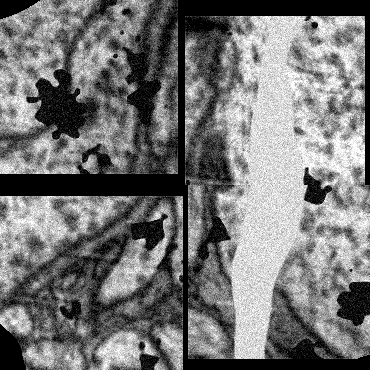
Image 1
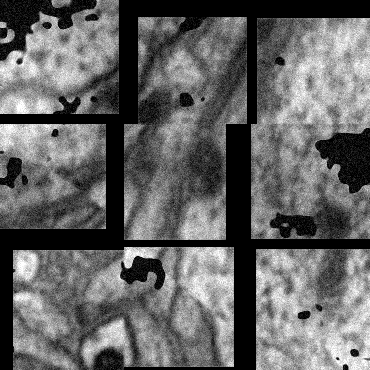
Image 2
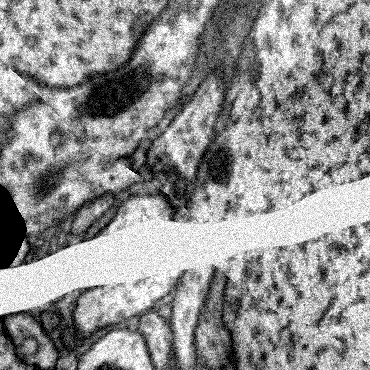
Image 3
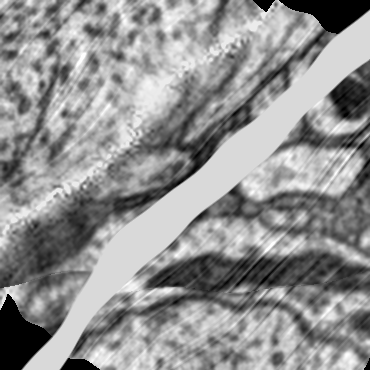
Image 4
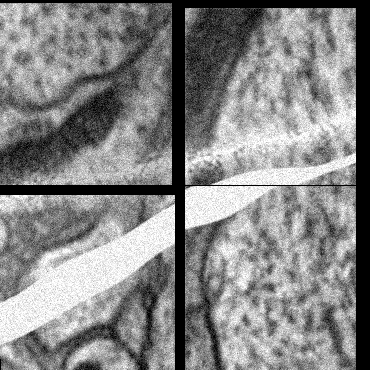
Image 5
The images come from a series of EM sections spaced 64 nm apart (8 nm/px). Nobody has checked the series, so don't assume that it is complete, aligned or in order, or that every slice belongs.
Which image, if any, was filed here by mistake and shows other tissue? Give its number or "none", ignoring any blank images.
none

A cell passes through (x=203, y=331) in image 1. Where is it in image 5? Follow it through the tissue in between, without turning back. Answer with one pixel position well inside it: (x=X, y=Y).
(x=131, y=329)

